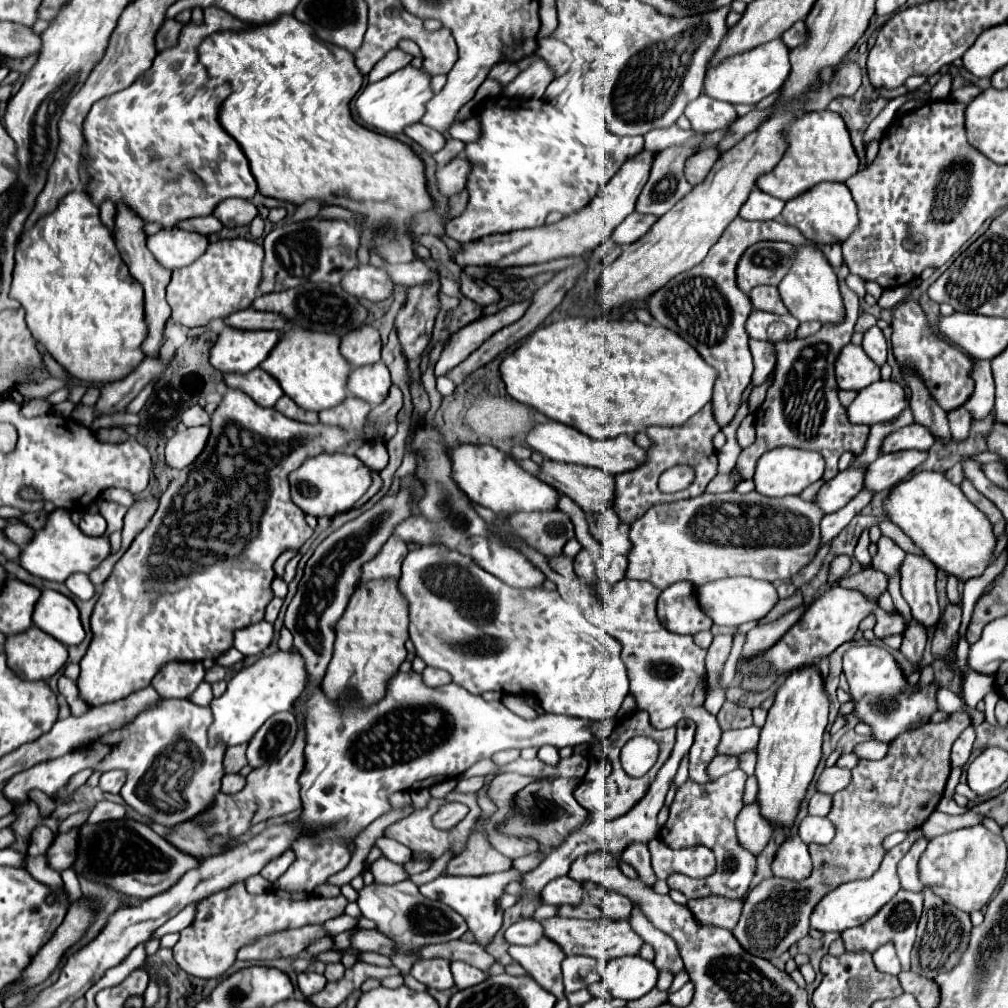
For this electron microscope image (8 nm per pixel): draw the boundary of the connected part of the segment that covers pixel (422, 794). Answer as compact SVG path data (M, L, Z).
M422 788L422 790L416 790L416 792L410 792L410 798L412 798L414 810L420 810L420 808L424 808L428 804L430 790L428 788Z

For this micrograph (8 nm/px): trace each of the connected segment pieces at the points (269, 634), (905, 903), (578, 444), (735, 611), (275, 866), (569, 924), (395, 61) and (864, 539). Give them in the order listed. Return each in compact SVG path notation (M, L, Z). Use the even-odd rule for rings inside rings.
M262 620L258 624L250 624L242 630L238 630L234 636L234 648L240 650L244 656L262 654L262 650L268 648L272 638L274 638L272 624Z
M900 890L890 902L886 902L868 922L864 922L862 926L850 928L842 932L842 940L848 952L876 952L880 946L892 942L896 948L896 954L902 962L902 970L910 970L910 950L914 946L914 938L916 938L916 924L920 920L922 914L922 894L916 892L908 892L908 890Z
M546 420L546 422L538 422L534 428L530 428L530 432L526 432L526 444L544 454L550 460L556 462L568 462L568 464L582 464L582 466L596 466L604 472L610 472L612 476L618 472L626 472L630 468L636 468L638 464L644 462L644 448L636 446L632 436L616 436L616 438L608 438L608 440L594 440L582 432L578 432L572 426L554 422L554 420Z
M738 576L738 578L724 578L724 580L716 580L712 584L704 584L696 588L696 596L698 596L698 604L700 608L714 620L714 624L718 626L740 626L744 622L756 622L762 620L780 600L776 586L772 582L764 582L764 580L754 580L754 578L746 578L746 576Z
M286 850L284 854L280 854L278 858L274 858L274 860L268 862L268 864L262 868L260 876L264 876L264 878L270 880L270 882L274 882L274 880L278 880L278 878L286 872L286 868L288 868L292 862L294 862L294 852L292 852L292 850Z
M546 918L540 920L544 928L544 936L554 940L564 954L580 954L580 956L592 956L600 962L608 962L618 956L628 956L628 954L638 954L642 946L642 938L630 928L628 920L608 920L608 918L598 918L598 920L582 920L582 918Z
M394 48L394 50L390 50L390 52L372 68L372 72L368 74L368 80L370 80L370 82L378 82L378 80L390 76L390 74L396 72L396 70L406 68L410 62L412 62L412 56L410 56L410 54L406 54L406 52L400 50L400 48Z
M868 528L862 532L862 536L860 536L860 540L858 540L858 546L856 546L856 550L854 550L854 558L858 560L858 562L862 562L864 566L870 566L870 554L868 554L868 544L870 544L870 538L868 538Z

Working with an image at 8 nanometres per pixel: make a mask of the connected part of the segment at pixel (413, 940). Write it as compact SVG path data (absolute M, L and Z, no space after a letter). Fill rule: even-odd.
M402 880L396 884L368 884L358 892L356 904L362 910L362 916L376 922L376 930L394 942L394 952L390 956L392 964L402 972L408 972L412 964L420 958L418 950L430 944L444 944L458 940L466 930L464 918L454 912L450 906L428 900L420 894L418 886L412 880Z

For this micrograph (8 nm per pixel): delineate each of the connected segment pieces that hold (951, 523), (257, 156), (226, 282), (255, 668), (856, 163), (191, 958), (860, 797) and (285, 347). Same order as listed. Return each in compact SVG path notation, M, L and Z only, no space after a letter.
M922 470L910 480L896 484L882 502L884 514L900 526L912 542L942 570L956 574L958 580L980 576L988 566L996 546L992 526L986 516L964 496L960 486L954 486L944 474Z
M284 14L274 22L252 24L240 32L222 30L210 34L198 46L198 58L210 78L224 78L232 86L232 94L220 108L220 124L240 144L258 182L258 190L264 196L292 204L302 204L310 198L336 204L338 196L362 200L362 214L366 214L366 222L360 226L362 244L370 252L378 252L388 264L414 260L412 240L406 232L414 214L432 206L426 192L424 164L410 146L382 134L378 136L352 120L350 100L362 88L364 78L348 50L334 46L332 52L326 42L314 36L308 24Z
M244 238L210 242L204 256L190 266L172 272L168 284L168 304L172 318L182 326L208 326L216 318L226 318L230 312L250 308L258 296L258 284L262 282L264 248L258 242Z
M276 652L272 656L260 658L256 664L240 670L230 682L226 692L220 698L214 698L210 708L214 714L214 722L208 728L210 746L238 746L250 742L254 732L276 712L292 710L298 696L304 692L308 682L304 658L300 654Z
M814 110L800 120L794 120L794 124L788 126L788 142L790 148L776 168L758 178L758 188L774 198L790 200L808 192L820 182L844 182L860 168L860 158L852 146L846 122L836 112Z
M238 882L226 890L208 896L198 904L194 922L182 930L182 936L172 948L173 957L182 970L192 970L190 974L198 978L218 978L234 964L236 950L248 944L250 940L284 928L322 924L328 918L340 916L346 904L348 900L342 894L336 898L322 898L308 892L286 894L268 890L264 894L254 896L246 892L244 884Z
M956 712L956 714L950 714L950 718L946 722L940 722L940 724L930 722L918 730L898 736L894 742L890 742L888 754L882 760L876 760L876 762L860 760L850 770L852 778L850 778L848 788L844 788L842 792L836 792L832 796L832 810L826 818L836 826L836 836L830 844L824 844L824 846L812 844L810 852L812 852L814 868L812 868L810 876L800 882L772 876L768 880L762 880L756 888L752 888L750 894L746 896L740 922L732 930L736 940L754 956L768 958L768 960L778 958L792 944L796 944L800 938L804 938L808 934L810 914L828 892L838 888L842 882L870 878L878 870L882 856L884 856L882 840L892 832L912 832L914 828L920 828L926 822L926 818L930 816L930 812L936 810L938 802L942 800L946 780L950 776L950 748L966 726L970 726L970 716L966 712Z
M292 326L282 334L280 344L260 366L280 382L284 394L290 396L300 408L320 412L342 404L342 400L346 400L348 396L346 382L352 372L352 366L342 358L338 346L340 338L334 334L310 332Z

